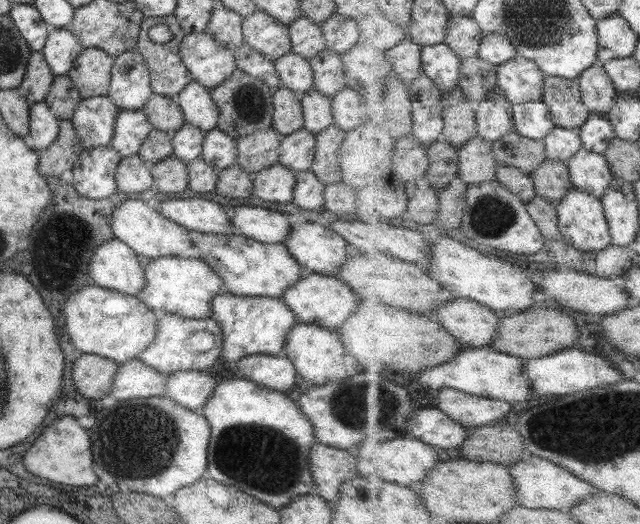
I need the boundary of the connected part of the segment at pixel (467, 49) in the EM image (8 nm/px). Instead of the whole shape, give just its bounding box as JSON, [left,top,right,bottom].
[445,16,485,59]

